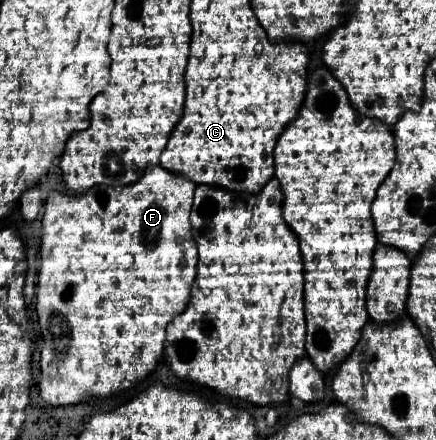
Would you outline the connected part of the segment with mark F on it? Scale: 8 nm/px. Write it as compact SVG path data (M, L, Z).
M151 167L141 181L135 185L111 189L111 187L95 187L89 189L87 195L69 195L61 191L51 191L49 199L45 203L45 215L43 215L43 231L41 231L41 267L37 273L37 317L43 337L43 349L41 349L41 379L39 379L39 395L45 403L53 407L67 407L85 403L89 399L107 399L113 395L119 395L121 391L129 391L131 387L145 381L157 367L163 345L165 345L165 329L171 323L171 319L185 311L189 303L189 291L195 281L195 265L197 265L197 249L191 235L191 223L189 213L193 205L193 191L195 183L187 181L185 177L179 177L175 173L163 171L163 167Z

